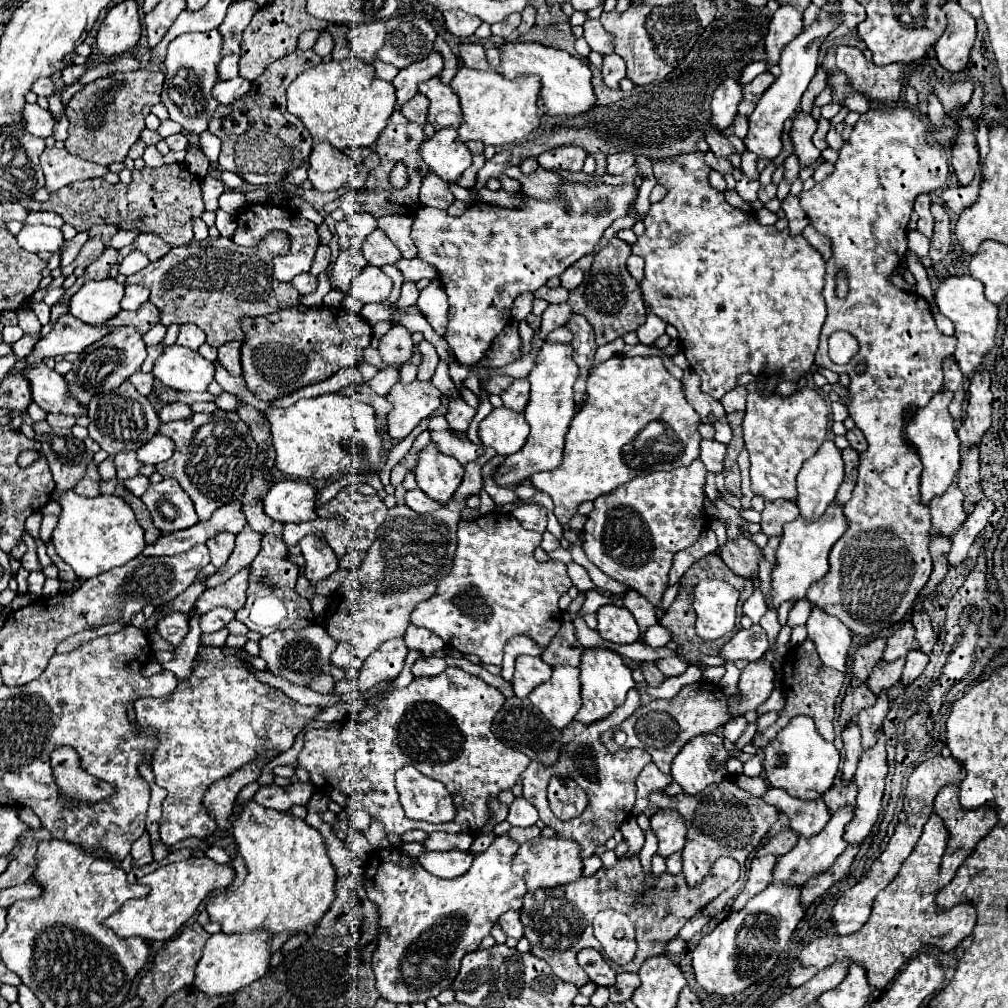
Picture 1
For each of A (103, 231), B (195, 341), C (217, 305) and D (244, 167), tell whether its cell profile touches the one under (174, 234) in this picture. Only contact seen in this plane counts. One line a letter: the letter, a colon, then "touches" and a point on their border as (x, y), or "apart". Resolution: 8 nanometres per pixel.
A: touches (104, 224)
B: apart
C: touches (183, 244)
D: apart

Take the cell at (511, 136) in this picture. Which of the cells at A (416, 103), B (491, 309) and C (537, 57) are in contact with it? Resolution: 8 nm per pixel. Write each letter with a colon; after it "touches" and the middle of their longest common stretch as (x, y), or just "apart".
A: apart
B: apart
C: touches (524, 74)

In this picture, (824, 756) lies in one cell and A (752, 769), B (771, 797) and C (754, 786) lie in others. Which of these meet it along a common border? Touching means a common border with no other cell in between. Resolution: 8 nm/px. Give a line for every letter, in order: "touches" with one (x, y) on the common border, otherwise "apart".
A: touches (762, 765)
B: touches (792, 795)
C: touches (765, 780)

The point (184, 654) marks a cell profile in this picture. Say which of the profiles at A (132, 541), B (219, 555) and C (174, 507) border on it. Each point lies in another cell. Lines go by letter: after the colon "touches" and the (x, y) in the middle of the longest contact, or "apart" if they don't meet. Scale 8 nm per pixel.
A: apart
B: apart
C: apart

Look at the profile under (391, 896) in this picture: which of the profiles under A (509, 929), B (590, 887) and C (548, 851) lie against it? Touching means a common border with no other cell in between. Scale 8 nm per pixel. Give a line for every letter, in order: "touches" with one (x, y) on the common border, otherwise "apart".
A: touches (506, 911)
B: touches (522, 901)
C: touches (518, 873)

